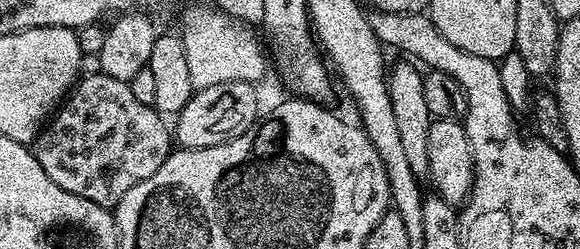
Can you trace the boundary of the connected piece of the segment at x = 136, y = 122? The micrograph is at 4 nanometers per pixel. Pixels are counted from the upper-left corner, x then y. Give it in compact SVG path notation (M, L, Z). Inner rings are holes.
M103 73L95 74L88 76L85 74L73 86L62 106L53 114L44 130L36 136L34 154L38 165L42 165L42 169L46 169L46 177L50 177L50 181L54 181L54 185L62 185L62 189L66 189L66 193L78 193L78 197L86 197L86 201L94 201L98 205L111 208L125 193L130 189L134 189L134 185L138 185L138 181L146 181L146 177L154 177L154 173L158 173L158 169L162 169L162 161L166 161L166 157L172 154L174 150L174 135L170 130L169 124L168 127L164 124L167 123L165 116L161 115L152 105L142 105L142 101L138 101L138 97L134 97L129 84L118 81L114 77Z

